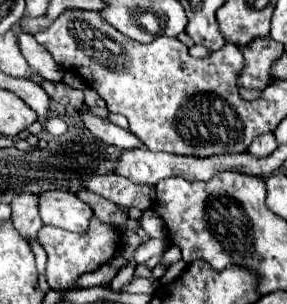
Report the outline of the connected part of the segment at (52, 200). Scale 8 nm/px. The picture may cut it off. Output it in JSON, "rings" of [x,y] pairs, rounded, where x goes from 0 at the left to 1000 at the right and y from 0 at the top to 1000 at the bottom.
{"rings":[[[237,625],[139,632],[139,717],[160,743],[202,743],[244,763],[293,770],[307,757],[321,684]]]}

